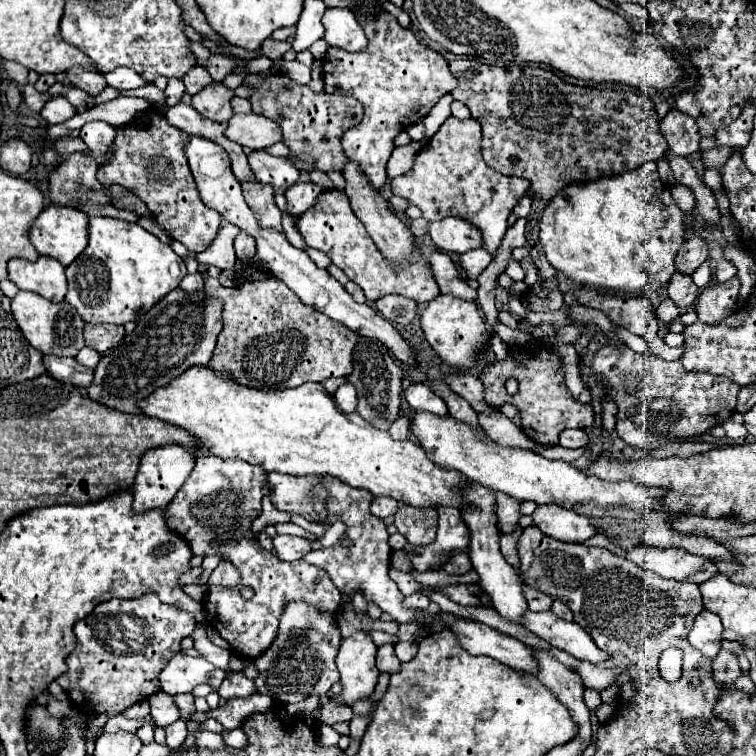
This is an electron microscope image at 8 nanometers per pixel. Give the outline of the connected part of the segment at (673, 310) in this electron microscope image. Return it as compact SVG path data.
M666 298L666 300L656 308L656 316L658 316L658 320L660 320L662 324L670 324L670 322L674 322L674 320L680 316L680 308L678 308L670 298Z

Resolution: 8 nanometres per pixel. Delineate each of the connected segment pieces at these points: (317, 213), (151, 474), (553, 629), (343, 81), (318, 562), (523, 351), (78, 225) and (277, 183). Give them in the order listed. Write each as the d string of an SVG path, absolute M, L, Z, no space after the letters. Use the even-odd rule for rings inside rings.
M340 190L322 192L318 196L318 202L308 210L308 214L302 214L296 218L296 226L310 248L326 252L332 258L332 262L340 270L344 270L352 282L356 282L362 288L366 300L374 302L388 294L400 294L422 304L422 302L430 302L434 296L440 294L438 284L432 276L432 270L420 246L414 244L414 254L410 254L410 262L406 262L406 270L394 270L394 266L386 262L382 252L368 236L364 224L354 216L346 194Z
M162 446L162 448L148 450L140 460L136 482L132 486L134 514L142 514L142 512L154 510L154 508L166 508L172 502L174 494L182 488L182 484L190 476L192 468L194 468L194 454L182 446Z
M528 610L526 618L522 618L522 626L578 660L588 660L596 664L608 660L608 654L602 652L592 642L586 630L582 630L576 622L566 622L558 618L552 610L548 612L530 612Z
M392 14L382 18L358 18L366 32L368 46L360 52L346 52L342 48L330 48L322 66L324 92L352 96L362 102L364 118L358 126L346 130L342 136L342 148L350 160L360 162L366 178L378 190L386 180L386 162L394 150L394 136L408 126L420 122L440 100L456 86L448 62L442 54L418 42L410 28L402 28Z
M324 478L322 482L324 482L326 490L330 492L328 512L330 514L338 514L340 520L348 526L346 538L350 540L350 546L344 548L342 544L336 544L332 548L312 550L312 552L308 552L304 556L304 560L308 564L314 564L314 566L322 568L324 572L328 572L328 578L334 582L334 586L342 594L352 596L354 590L360 588L368 602L374 602L374 604L380 606L382 612L392 614L398 624L412 622L416 618L418 610L410 610L410 608L402 606L404 594L398 590L398 586L388 576L390 552L392 550L388 546L386 524L378 516L370 514L370 502L374 500L374 496L368 490L354 490L352 486L346 486L344 482L338 482L338 478Z
M532 338L530 346L510 346L510 348L514 350L508 352L506 360L496 360L494 364L488 364L480 374L482 384L486 384L486 402L498 408L504 404L516 406L516 410L522 416L524 434L544 446L558 444L558 436L566 428L592 426L594 422L592 406L574 400L574 396L568 392L564 384L562 358L554 352L554 348L548 342ZM508 378L518 380L518 392L514 396L510 396L504 388L504 382Z
M48 206L30 230L30 240L40 256L70 266L88 242L88 214L70 208Z
M258 150L248 154L248 164L254 176L262 184L272 184L274 190L286 190L288 186L298 182L298 170L288 158L270 156L266 150Z

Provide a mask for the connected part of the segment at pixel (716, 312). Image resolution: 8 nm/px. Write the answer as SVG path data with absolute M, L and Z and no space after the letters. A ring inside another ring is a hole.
M738 276L730 278L724 284L710 284L706 286L696 302L696 314L702 322L714 324L722 322L722 318L728 318L734 312L736 298L740 292L740 282Z

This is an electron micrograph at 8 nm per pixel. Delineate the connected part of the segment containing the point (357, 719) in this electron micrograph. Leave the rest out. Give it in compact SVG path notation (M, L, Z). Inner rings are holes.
M356 714L356 716L350 720L350 738L362 740L364 730L366 730L366 726L370 724L370 720L372 720L370 714L368 714L368 716L358 716L358 714Z

